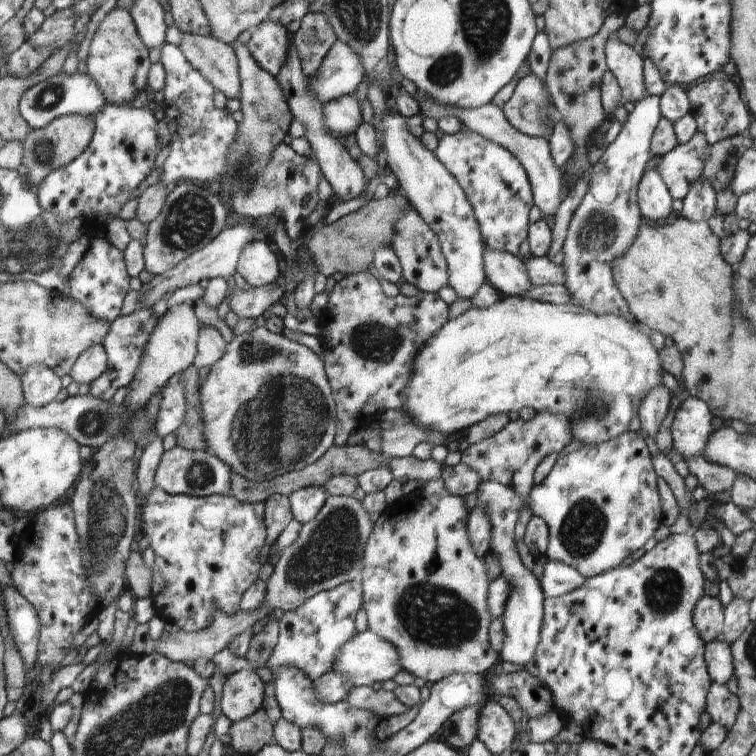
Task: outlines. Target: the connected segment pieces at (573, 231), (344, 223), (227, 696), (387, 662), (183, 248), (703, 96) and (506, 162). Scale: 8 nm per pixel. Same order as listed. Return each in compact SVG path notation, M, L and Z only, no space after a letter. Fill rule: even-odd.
M647 94L646 98L635 102L626 124L623 124L615 140L606 146L598 162L591 166L588 190L568 224L562 246L562 268L566 275L564 288L570 292L574 306L582 306L596 316L614 314L635 322L628 302L613 279L613 262L630 250L641 228L641 209L640 202L636 202L636 190L644 174L644 166L652 158L650 140L653 140L657 124L663 118L660 96Z
M396 188L388 196L378 200L371 199L357 211L331 224L325 224L320 230L313 232L305 245L316 264L317 272L326 277L336 272L345 275L366 273L368 266L372 264L372 252L376 255L378 248L393 246L394 226L411 206L407 197Z
M249 669L226 676L220 700L224 716L233 723L253 715L262 706L264 686L258 673Z
M368 629L357 633L356 636L350 638L345 647L340 648L340 652L338 652L336 660L334 660L334 666L332 666L332 671L348 676L353 687L370 687L373 682L392 680L402 670L399 650L394 648L394 645L390 644L389 640L384 640L382 636L370 632Z
M181 181L165 200L162 212L149 222L146 231L146 245L143 247L144 268L156 276L172 270L197 250L210 244L226 227L228 205L221 196L216 196L204 187L191 181Z
M716 75L694 84L686 91L690 101L689 113L696 120L698 132L704 134L710 146L724 138L742 136L748 132L753 120L751 112L740 97L738 87L729 77Z
M465 129L445 134L434 152L464 189L486 246L520 256L520 242L529 236L528 212L532 208L533 190L530 190L529 175L524 172L518 157L501 144L490 142L485 136Z

